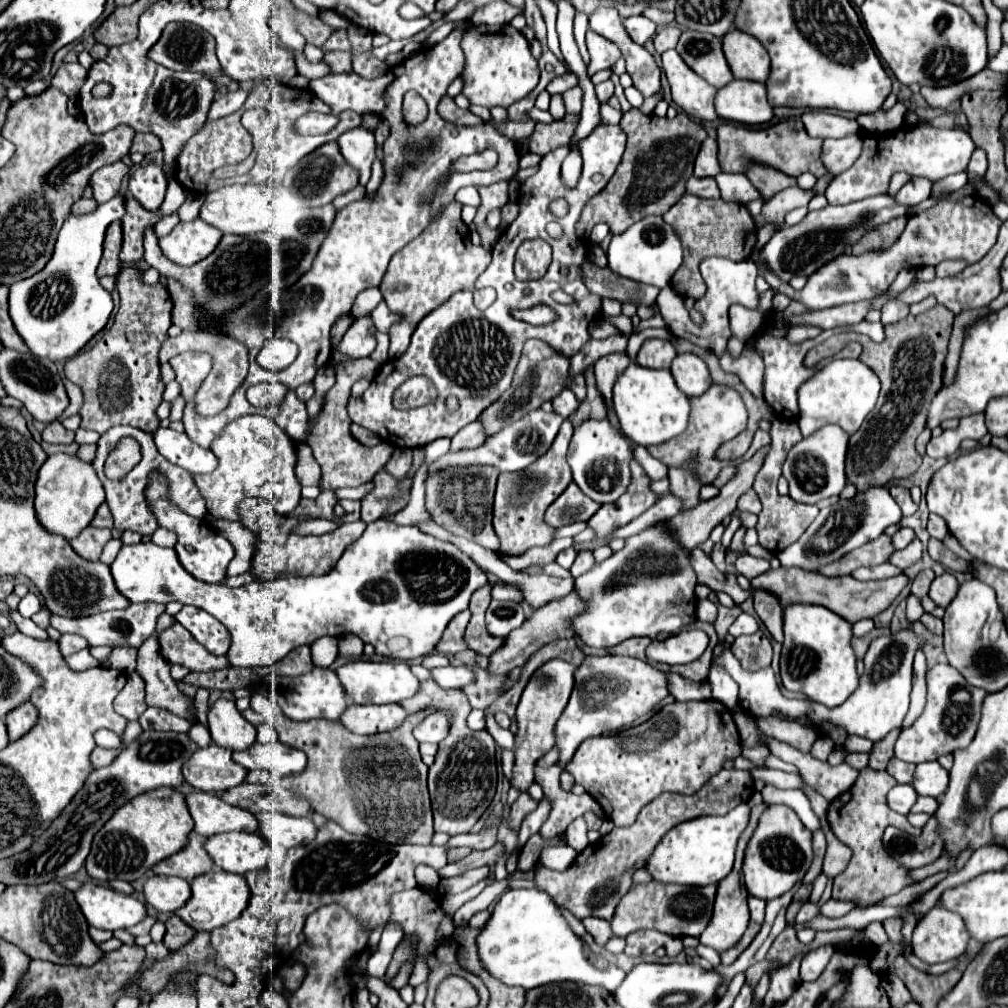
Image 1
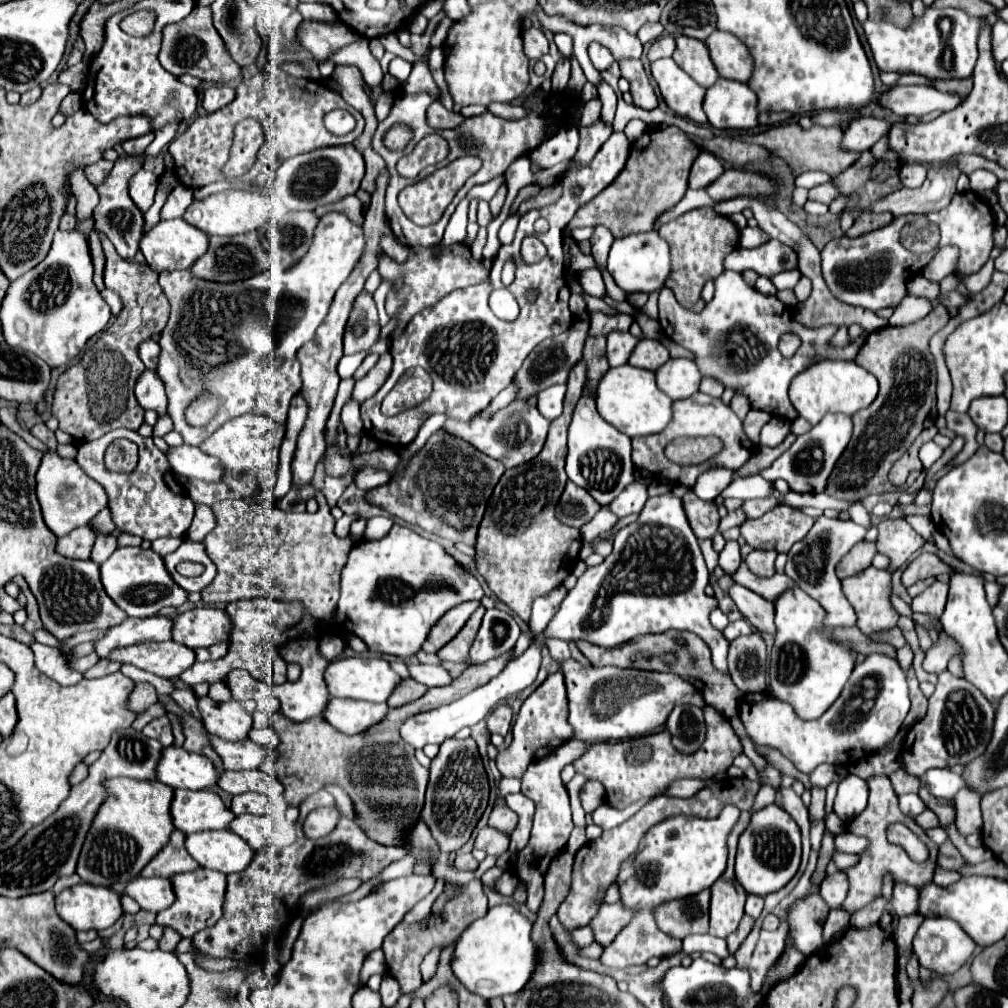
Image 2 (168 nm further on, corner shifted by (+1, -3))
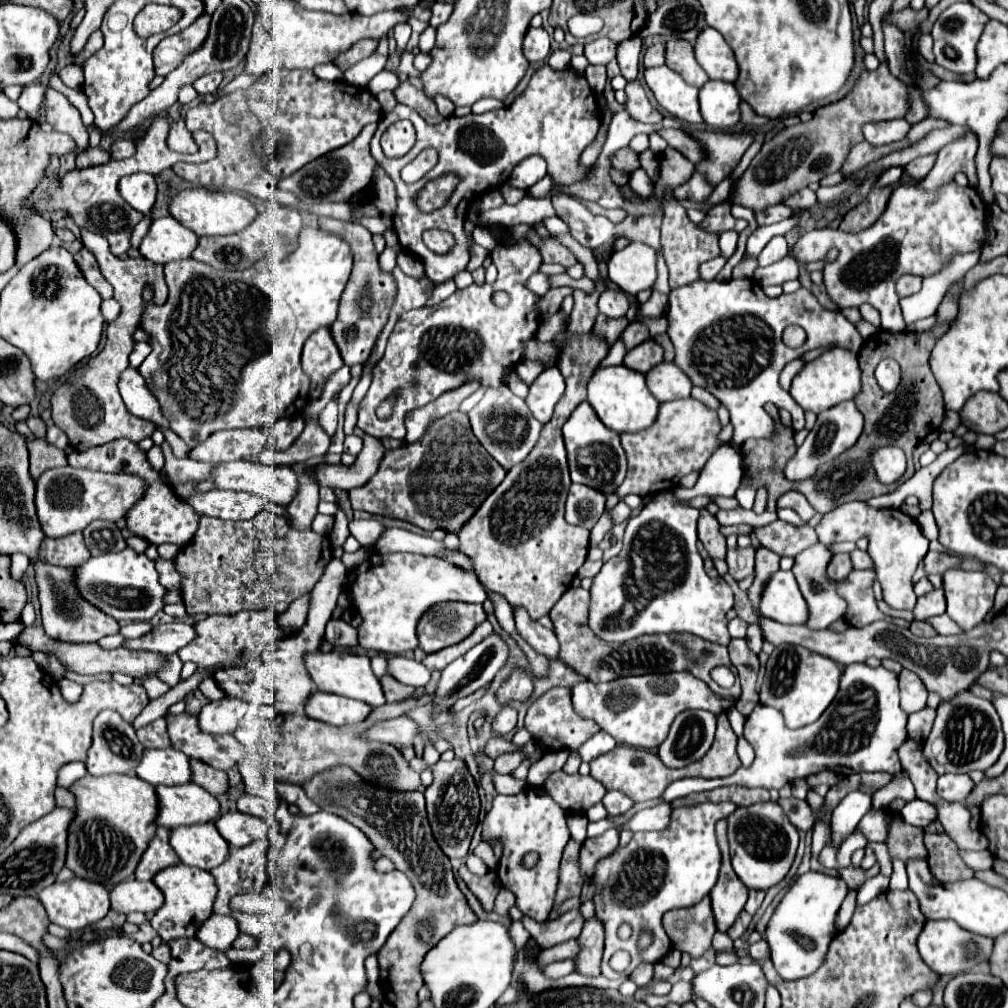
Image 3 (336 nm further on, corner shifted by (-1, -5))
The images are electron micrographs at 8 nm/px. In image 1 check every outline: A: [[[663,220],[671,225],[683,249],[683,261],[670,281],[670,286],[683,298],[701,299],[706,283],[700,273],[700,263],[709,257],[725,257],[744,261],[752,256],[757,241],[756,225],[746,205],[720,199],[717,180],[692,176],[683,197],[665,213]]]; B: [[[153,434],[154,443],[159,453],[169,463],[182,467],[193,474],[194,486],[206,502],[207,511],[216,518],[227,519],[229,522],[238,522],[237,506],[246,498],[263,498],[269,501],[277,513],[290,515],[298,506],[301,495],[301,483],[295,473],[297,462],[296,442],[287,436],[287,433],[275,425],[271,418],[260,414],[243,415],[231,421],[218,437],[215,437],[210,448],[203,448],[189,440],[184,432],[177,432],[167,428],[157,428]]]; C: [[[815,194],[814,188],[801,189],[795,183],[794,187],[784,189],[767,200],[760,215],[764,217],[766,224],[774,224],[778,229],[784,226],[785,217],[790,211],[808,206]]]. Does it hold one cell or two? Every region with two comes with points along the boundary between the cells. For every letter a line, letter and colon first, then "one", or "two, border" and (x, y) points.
A: two, border (685, 192), (701, 197), (719, 198)
B: two, border (210, 448), (209, 450), (217, 459), (215, 468), (209, 472), (193, 474)
C: one

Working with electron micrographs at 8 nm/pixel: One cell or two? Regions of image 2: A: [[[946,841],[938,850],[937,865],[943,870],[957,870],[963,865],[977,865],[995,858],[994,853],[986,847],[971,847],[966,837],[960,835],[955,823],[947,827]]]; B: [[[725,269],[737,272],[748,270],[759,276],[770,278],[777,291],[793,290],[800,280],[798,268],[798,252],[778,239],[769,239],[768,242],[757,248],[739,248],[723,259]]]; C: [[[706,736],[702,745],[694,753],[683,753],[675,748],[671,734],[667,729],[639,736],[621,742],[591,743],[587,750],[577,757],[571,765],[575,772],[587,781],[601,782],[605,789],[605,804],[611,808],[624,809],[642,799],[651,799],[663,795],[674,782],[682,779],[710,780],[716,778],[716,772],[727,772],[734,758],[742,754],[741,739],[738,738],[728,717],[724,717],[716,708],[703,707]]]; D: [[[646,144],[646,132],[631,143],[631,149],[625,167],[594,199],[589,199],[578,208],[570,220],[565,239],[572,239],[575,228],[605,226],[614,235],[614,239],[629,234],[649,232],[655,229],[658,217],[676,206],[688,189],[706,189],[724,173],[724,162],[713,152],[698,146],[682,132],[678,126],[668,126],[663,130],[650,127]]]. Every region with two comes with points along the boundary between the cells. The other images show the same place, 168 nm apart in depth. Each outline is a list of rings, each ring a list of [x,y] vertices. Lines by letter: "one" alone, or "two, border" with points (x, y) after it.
A: two, border (948, 835), (957, 849), (967, 863)
B: two, border (797, 269), (784, 270), (769, 277)
C: one
D: two, border (703, 149), (695, 157), (689, 170), (687, 180), (689, 188)

